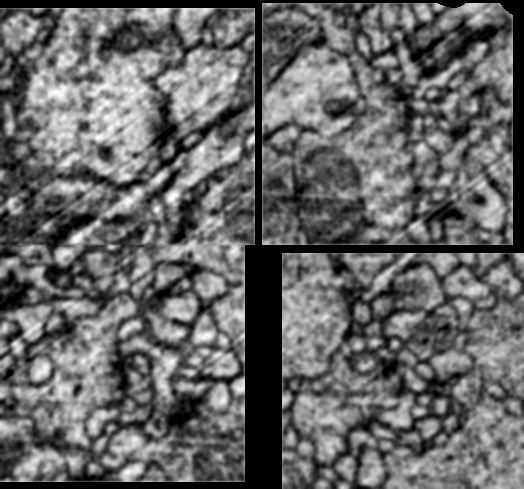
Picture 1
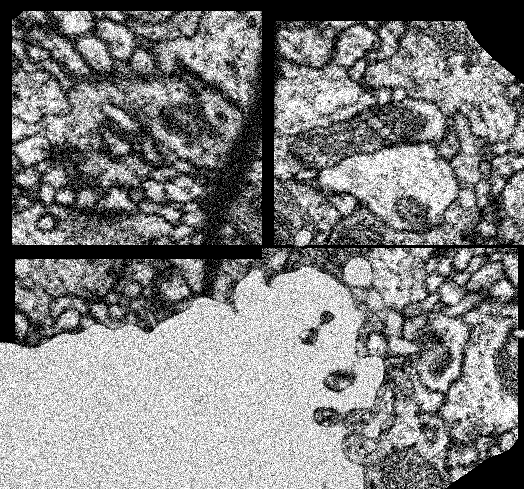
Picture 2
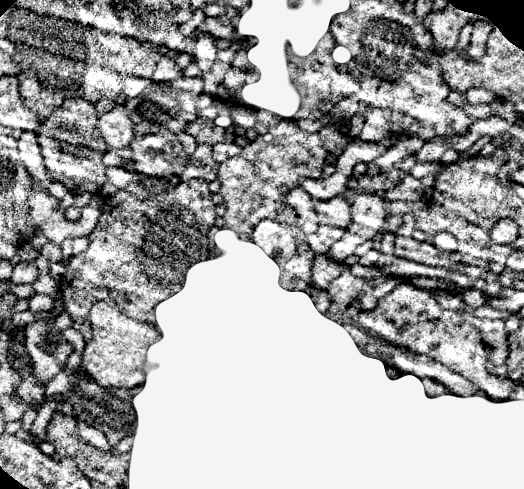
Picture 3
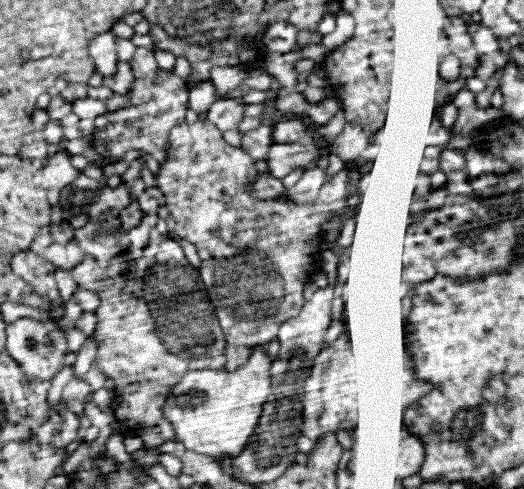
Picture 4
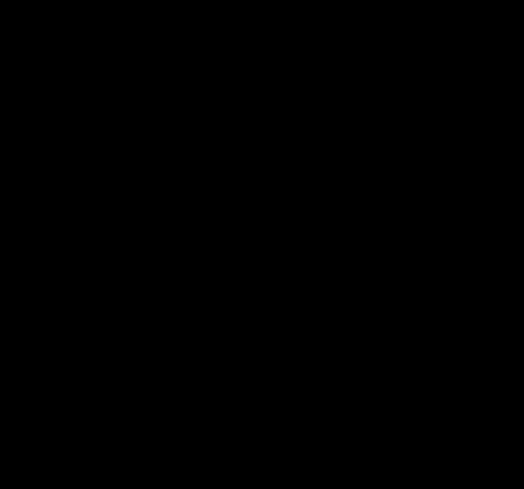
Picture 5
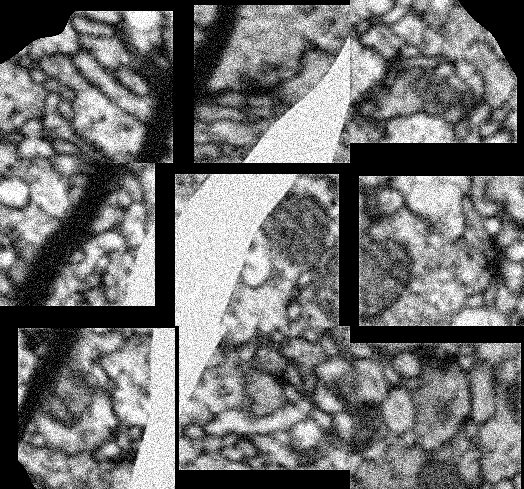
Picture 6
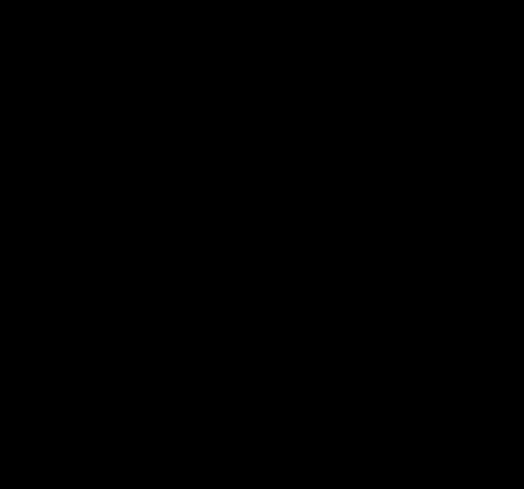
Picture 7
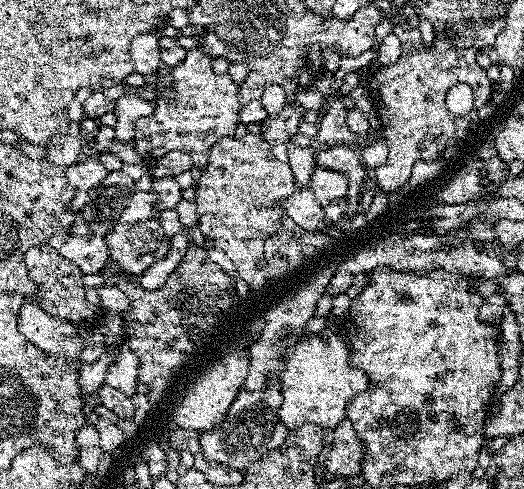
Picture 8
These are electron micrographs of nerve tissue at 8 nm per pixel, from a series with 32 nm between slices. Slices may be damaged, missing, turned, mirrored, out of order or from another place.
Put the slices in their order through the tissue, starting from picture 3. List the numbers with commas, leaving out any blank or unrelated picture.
3, 6, 8, 1, 4, 2

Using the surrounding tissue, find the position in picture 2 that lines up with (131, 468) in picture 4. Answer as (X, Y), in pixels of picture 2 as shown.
(505, 216)

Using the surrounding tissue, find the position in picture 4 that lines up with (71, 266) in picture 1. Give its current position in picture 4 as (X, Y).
(446, 176)

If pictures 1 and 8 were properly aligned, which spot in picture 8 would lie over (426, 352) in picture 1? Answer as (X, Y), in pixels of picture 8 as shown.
(114, 180)

